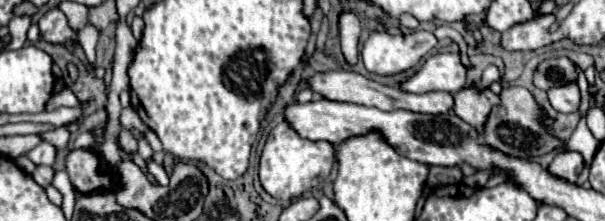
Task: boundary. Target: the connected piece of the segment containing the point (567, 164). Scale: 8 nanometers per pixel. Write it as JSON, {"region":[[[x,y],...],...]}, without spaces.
{"region":[[[560,151],[554,157],[552,165],[548,167],[548,171],[552,175],[562,177],[562,179],[572,181],[572,183],[578,181],[578,175],[582,169],[584,169],[584,157],[578,151]]]}

